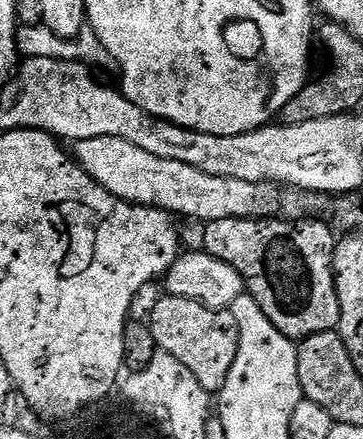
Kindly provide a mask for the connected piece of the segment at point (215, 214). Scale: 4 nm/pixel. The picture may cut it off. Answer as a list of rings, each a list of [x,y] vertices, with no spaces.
[[[96,137],[95,139],[79,139],[73,144],[72,154],[78,166],[92,177],[108,193],[125,203],[134,203],[138,207],[156,207],[159,211],[168,211],[175,217],[187,215],[190,219],[202,219],[206,223],[215,223],[225,219],[269,219],[282,216],[291,221],[303,217],[314,217],[324,202],[318,193],[299,193],[294,189],[283,189],[276,183],[253,183],[252,181],[236,181],[232,177],[212,177],[212,173],[200,173],[200,169],[192,169],[192,165],[183,165],[180,161],[168,161],[164,157],[156,157],[147,153],[137,145],[131,145],[120,137]]]

